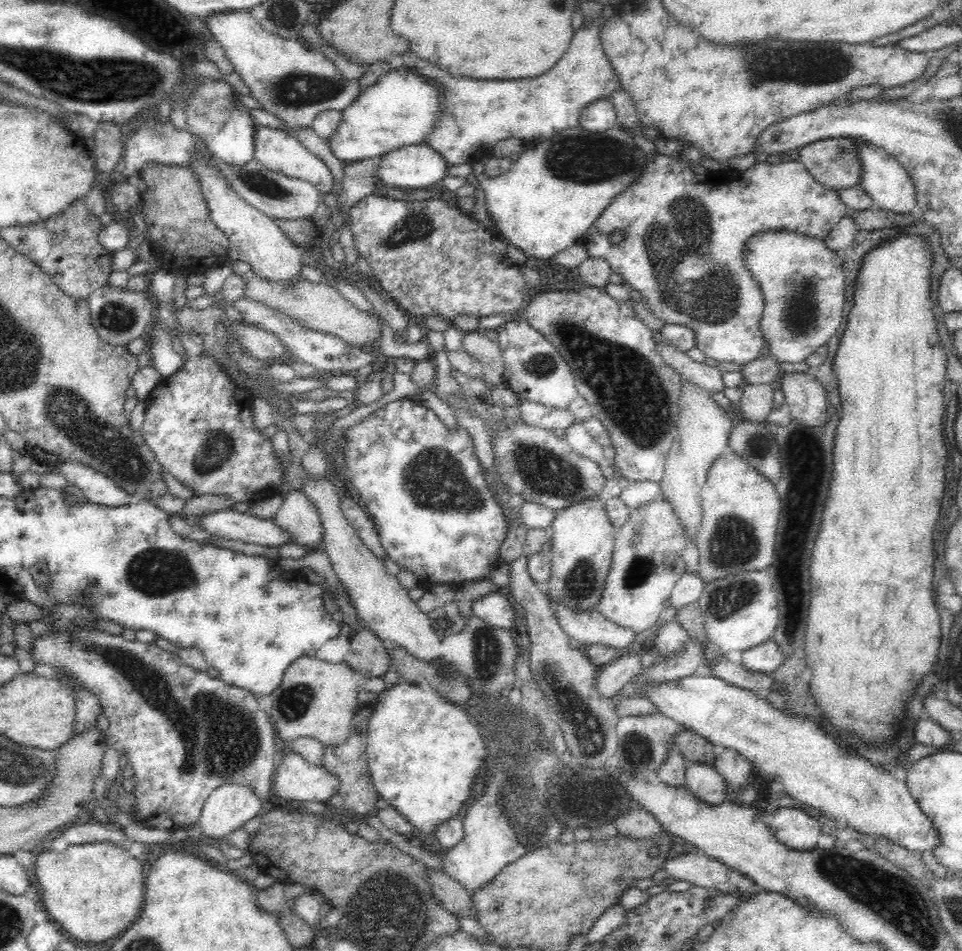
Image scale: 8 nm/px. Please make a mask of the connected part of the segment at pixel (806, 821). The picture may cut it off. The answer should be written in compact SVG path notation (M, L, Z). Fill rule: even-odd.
M783 807L774 812L767 826L780 844L801 851L816 847L820 823L802 809Z

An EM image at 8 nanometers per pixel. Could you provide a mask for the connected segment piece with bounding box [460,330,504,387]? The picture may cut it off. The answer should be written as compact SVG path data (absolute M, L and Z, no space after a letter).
M476 330L466 332L460 348L483 362L485 371L481 379L488 386L492 387L494 384L503 382L502 370L504 370L504 365L502 365L502 353L500 353L498 343L488 340L484 334L480 334Z

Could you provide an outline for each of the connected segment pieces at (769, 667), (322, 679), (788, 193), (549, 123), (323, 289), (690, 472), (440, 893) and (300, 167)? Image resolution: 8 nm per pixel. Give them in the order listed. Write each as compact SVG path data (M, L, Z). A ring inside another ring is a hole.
M772 639L743 652L743 665L752 672L774 673L784 659L784 653Z
M306 655L296 659L284 672L282 684L270 695L270 721L275 733L284 742L296 742L300 737L312 737L325 748L344 744L351 734L351 722L357 713L358 684L346 662L330 664Z
M650 149L648 152L649 159L646 168L637 178L634 186L622 191L598 217L598 220L582 235L578 240L582 244L588 254L588 258L598 258L610 264L612 273L616 273L622 277L626 285L631 286L638 291L644 299L642 302L646 307L646 311L651 313L653 317L659 319L665 324L680 324L686 328L690 328L696 336L696 348L699 348L706 357L713 358L721 364L722 368L738 368L743 364L748 364L756 360L760 356L760 350L765 341L760 331L759 321L764 311L764 300L761 289L757 281L745 270L745 263L742 252L744 251L744 242L754 236L756 232L768 232L770 230L791 230L798 234L813 236L820 240L825 240L828 232L832 230L835 224L840 222L840 219L846 215L849 210L847 206L840 200L838 191L825 187L823 184L815 181L800 160L791 160L789 162L781 162L769 164L766 161L763 163L754 163L749 168L734 171L726 178L718 178L715 173L704 175L694 174L695 166L685 162L680 153L660 154L656 150ZM612 230L621 230L625 234L625 239L620 244L612 244L609 236Z
M585 22L582 28L574 34L572 44L568 47L557 64L546 70L546 74L540 76L524 77L518 80L470 80L470 78L454 78L446 70L440 70L436 64L414 60L408 52L404 54L404 66L415 70L418 74L424 74L426 78L434 80L443 90L443 113L436 123L431 135L425 138L425 142L436 152L439 152L450 166L455 164L472 163L474 153L480 148L492 147L499 140L514 137L532 144L548 140L557 132L579 125L581 110L591 102L598 99L608 99L614 90L621 88L616 73L610 67L606 54L599 39L601 27L597 22Z
M256 274L245 280L244 296L253 302L260 302L276 311L286 314L305 328L338 336L348 344L368 349L372 342L381 336L378 320L370 314L360 311L354 304L345 300L338 292L323 282L310 282L302 276L296 281L272 282Z
M683 380L682 396L680 396L680 412L678 417L678 430L672 443L670 452L666 457L665 471L661 480L660 495L670 503L680 525L684 529L685 538L698 542L698 531L702 522L702 507L700 497L704 488L707 470L712 462L725 452L728 447L732 420L725 410L712 402L710 394L696 387L692 381Z
M427 868L427 878L430 882L432 895L448 911L459 916L474 919L470 893L458 881L454 881L444 870Z
M256 125L252 139L254 139L253 158L266 166L266 168L286 174L290 178L307 180L310 184L313 184L316 190L319 190L322 195L332 190L334 180L332 179L332 174L328 166L324 161L310 153L297 139L296 134L282 129Z

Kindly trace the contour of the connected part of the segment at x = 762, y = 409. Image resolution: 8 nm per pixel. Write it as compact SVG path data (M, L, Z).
M743 384L740 410L744 420L762 425L773 408L772 386L768 384Z

